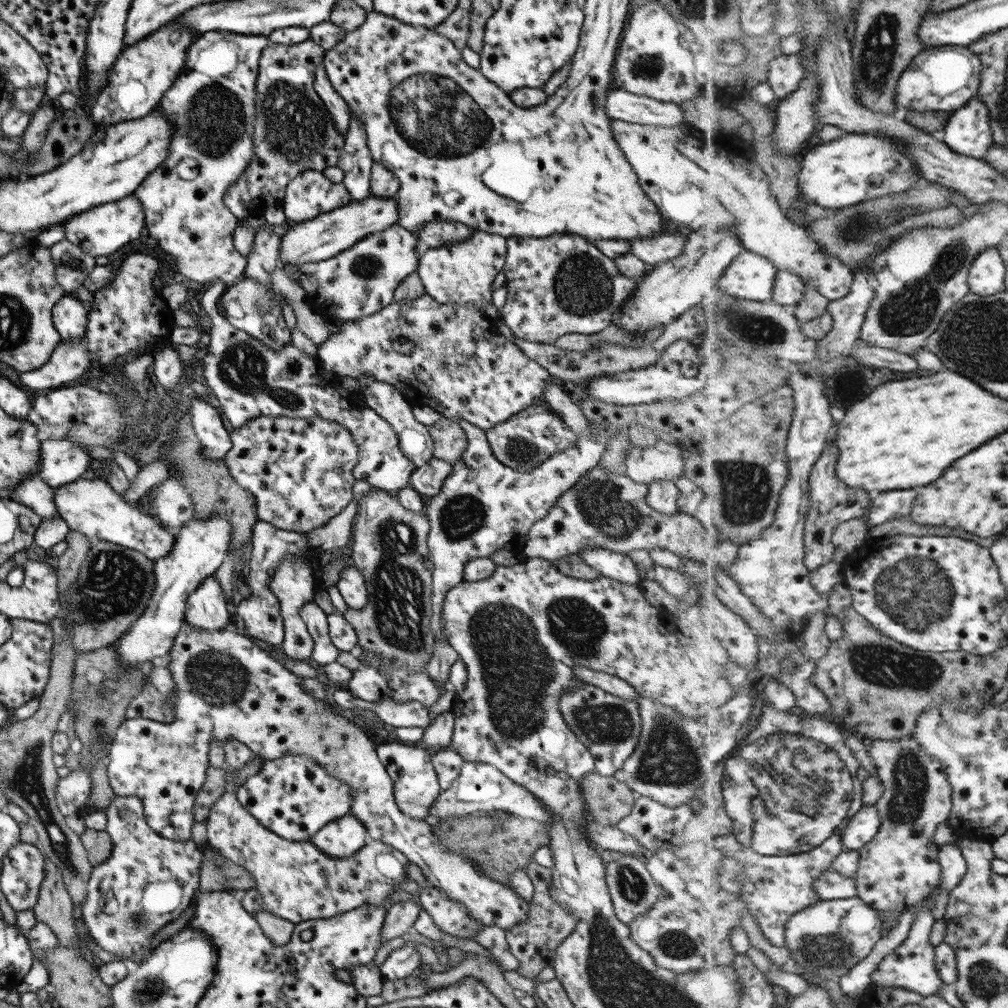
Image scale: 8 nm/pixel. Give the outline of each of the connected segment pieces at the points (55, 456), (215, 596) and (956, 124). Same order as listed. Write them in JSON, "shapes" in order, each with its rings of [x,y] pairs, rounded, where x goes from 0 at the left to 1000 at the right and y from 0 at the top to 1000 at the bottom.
{"shapes":[[[[68,437],[40,438],[38,473],[52,485],[87,472],[93,461],[92,455],[79,439]]],[[[212,569],[207,570],[186,592],[183,617],[192,623],[202,623],[202,625],[220,625],[228,622],[229,605],[226,601],[227,597],[221,590]]],[[[966,96],[957,106],[946,110],[934,136],[951,153],[975,158],[986,142],[979,103]]]]}

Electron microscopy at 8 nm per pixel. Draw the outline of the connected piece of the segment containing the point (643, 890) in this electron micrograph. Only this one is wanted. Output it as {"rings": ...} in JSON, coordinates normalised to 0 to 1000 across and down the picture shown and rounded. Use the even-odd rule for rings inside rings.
{"rings":[[[616,848],[612,853],[599,857],[600,875],[610,910],[618,917],[624,917],[630,910],[640,908],[642,901],[657,888],[657,883],[645,870],[639,852],[631,848]]]}

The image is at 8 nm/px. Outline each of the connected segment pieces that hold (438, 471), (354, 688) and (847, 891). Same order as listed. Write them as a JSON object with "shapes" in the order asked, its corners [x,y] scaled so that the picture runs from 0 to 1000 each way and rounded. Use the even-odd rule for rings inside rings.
{"shapes":[[[[428,453],[420,462],[411,465],[406,473],[406,483],[413,486],[420,495],[432,492],[439,475],[447,468],[448,459]]],[[[358,660],[349,666],[344,683],[352,692],[372,696],[387,687],[382,671],[370,662]]],[[[828,862],[818,864],[817,867],[808,875],[808,880],[815,889],[815,893],[832,893],[834,891],[851,889],[849,869],[836,869]]]]}

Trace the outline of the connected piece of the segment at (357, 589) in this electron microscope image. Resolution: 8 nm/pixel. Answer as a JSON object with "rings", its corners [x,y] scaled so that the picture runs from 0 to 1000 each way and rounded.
{"rings":[[[343,561],[336,569],[336,574],[331,579],[335,588],[340,592],[345,603],[345,608],[358,603],[364,595],[362,576],[356,565],[348,561]]]}

